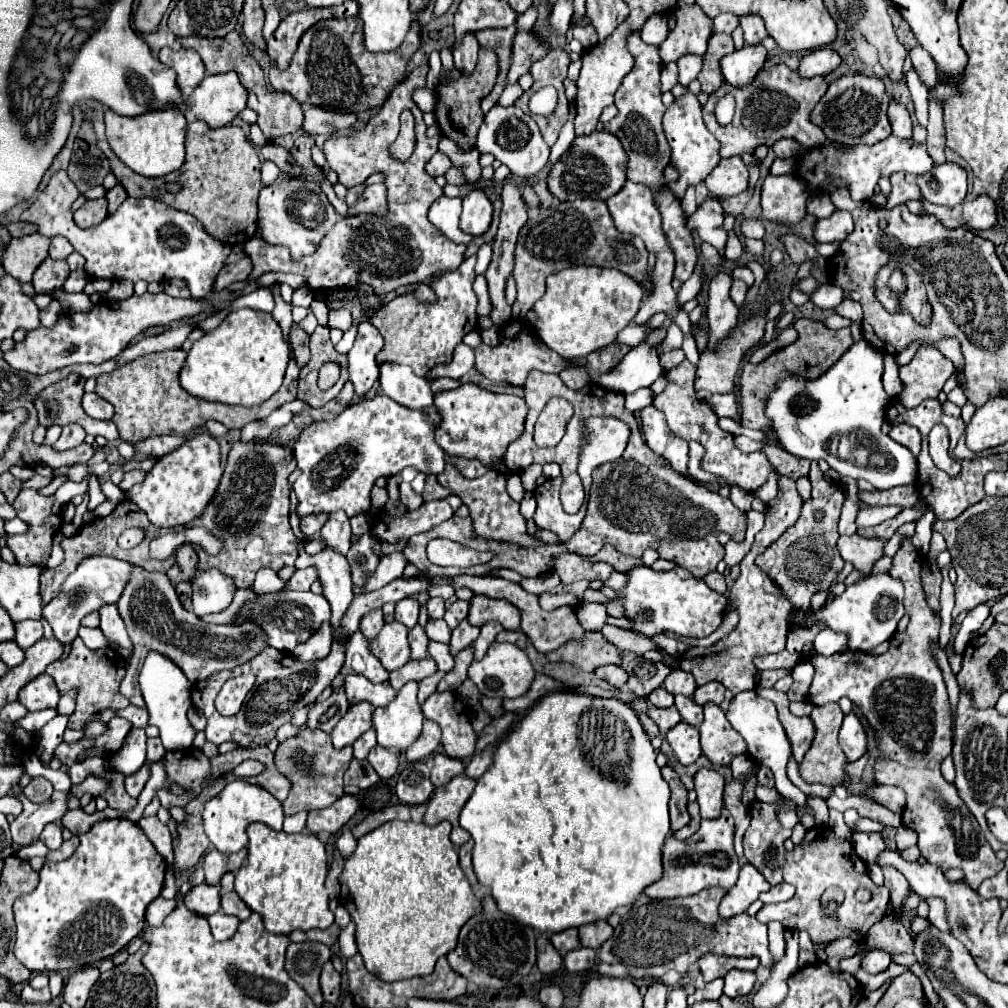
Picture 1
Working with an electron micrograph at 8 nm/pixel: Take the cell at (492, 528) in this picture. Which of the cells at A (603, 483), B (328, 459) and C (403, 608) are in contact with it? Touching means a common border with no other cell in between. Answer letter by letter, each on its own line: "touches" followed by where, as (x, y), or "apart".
A: touches (489, 540)
B: touches (443, 468)
C: apart

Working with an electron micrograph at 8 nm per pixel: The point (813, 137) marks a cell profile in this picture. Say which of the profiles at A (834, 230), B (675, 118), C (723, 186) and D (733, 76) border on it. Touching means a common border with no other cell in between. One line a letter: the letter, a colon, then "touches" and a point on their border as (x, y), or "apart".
A: apart
B: touches (711, 132)
C: touches (730, 157)
D: touches (744, 86)

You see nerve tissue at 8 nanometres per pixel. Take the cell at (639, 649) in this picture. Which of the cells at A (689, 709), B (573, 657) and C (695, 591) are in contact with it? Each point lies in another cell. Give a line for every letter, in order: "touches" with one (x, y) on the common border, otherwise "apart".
A: apart
B: touches (610, 641)
C: touches (640, 633)

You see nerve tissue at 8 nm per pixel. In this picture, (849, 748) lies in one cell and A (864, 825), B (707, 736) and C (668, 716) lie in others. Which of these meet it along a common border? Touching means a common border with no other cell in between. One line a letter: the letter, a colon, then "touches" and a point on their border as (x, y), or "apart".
A: apart
B: apart
C: apart

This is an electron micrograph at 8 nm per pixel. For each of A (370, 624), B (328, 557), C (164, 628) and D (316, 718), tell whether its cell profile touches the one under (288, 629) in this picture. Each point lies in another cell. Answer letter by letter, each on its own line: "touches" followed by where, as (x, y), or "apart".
A: apart
B: touches (329, 605)
C: touches (256, 626)
D: apart

